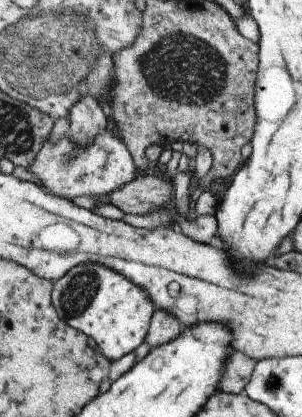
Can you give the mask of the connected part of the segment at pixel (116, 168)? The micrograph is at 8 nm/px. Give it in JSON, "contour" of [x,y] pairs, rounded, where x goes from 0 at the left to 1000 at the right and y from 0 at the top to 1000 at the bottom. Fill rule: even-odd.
{"contour":[[[351,309],[348,317],[321,321],[308,345],[295,350],[248,350],[228,324],[209,326],[189,345],[156,333],[93,405],[109,422],[123,422],[142,436],[142,446],[162,460],[232,482],[252,470],[321,472],[368,465],[374,456],[440,436],[460,412],[414,343],[394,326],[364,321]]]}

